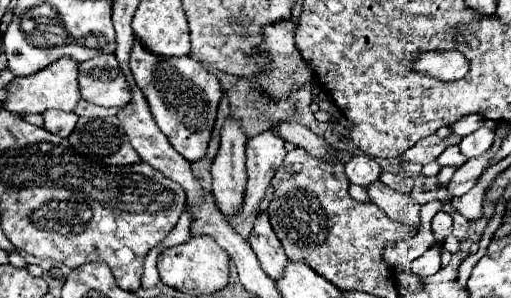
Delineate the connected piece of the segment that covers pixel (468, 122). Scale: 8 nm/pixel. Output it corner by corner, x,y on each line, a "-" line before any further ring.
468,115
468,117
462,117
460,121
456,121
454,125
452,125
452,129
454,129
454,133
458,133
458,135
470,135
470,133
474,133
476,129
480,129
480,119
474,119
476,115

